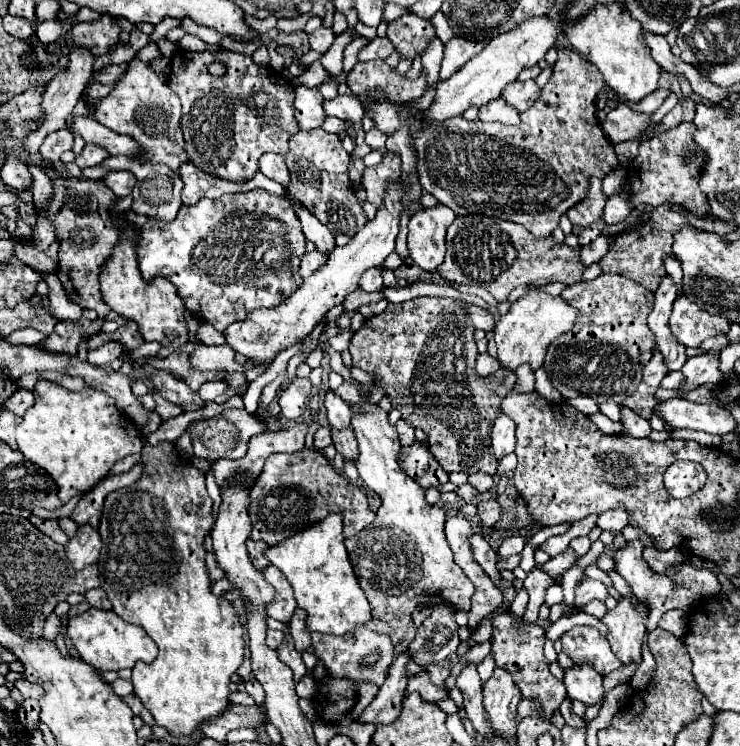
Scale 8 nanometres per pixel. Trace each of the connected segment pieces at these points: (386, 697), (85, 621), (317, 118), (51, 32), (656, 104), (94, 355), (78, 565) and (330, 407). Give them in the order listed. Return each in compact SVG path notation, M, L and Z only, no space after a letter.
M402 652L394 660L394 664L390 666L390 674L388 674L386 682L378 690L372 704L360 716L360 722L390 724L392 720L398 718L398 714L402 712L402 698L406 696L406 682L410 678L406 674L406 664L410 660L412 660L410 652Z
M90 608L74 618L68 624L68 636L78 650L80 658L92 664L98 670L122 670L134 668L138 660L152 662L156 658L156 642L136 624L128 624L118 618L114 612L102 612L98 608Z
M294 84L294 90L296 90L296 120L300 124L302 130L312 130L312 128L318 128L322 126L326 114L322 110L322 94L320 90L314 86L314 88L306 88L302 84Z
M46 20L46 22L42 22L36 28L36 38L42 44L46 44L46 46L56 44L62 38L62 22L60 20Z
M654 90L654 94L648 94L646 98L642 98L642 102L636 102L634 106L630 106L632 110L638 110L640 114L652 114L660 108L660 104L666 100L668 92L666 90Z
M112 340L112 342L96 348L96 350L90 350L90 352L88 352L88 362L94 364L94 366L104 368L104 366L108 366L112 360L116 360L116 358L122 354L122 350L124 350L122 344L120 344L118 340Z
M80 526L78 534L70 538L66 546L66 556L76 570L82 570L90 564L96 564L100 558L102 540L100 534L92 526Z
M326 390L324 406L328 412L330 426L334 426L334 428L348 428L350 426L352 408L346 402L342 402L342 398L338 398L338 394L334 390Z

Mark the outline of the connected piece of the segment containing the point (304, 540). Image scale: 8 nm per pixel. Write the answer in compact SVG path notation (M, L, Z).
M328 514L322 522L306 526L306 530L300 530L286 542L270 546L266 550L266 558L292 584L298 606L308 612L306 626L310 632L342 636L346 632L352 632L358 624L366 624L372 618L370 604L354 576L344 546L342 514Z

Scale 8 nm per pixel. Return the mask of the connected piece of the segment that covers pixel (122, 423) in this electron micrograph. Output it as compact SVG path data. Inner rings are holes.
M40 378L34 386L34 396L36 396L34 406L24 414L22 422L16 426L18 450L24 454L26 460L36 462L40 468L44 468L54 478L54 482L58 484L58 498L62 502L68 502L70 498L82 492L88 492L94 484L98 484L100 478L108 474L108 470L118 460L126 458L128 454L138 454L144 446L144 438L138 426L134 426L134 422L130 422L130 418L126 418L116 408L114 398L110 398L108 394L100 390L82 388L80 392L70 392L58 386L56 382Z

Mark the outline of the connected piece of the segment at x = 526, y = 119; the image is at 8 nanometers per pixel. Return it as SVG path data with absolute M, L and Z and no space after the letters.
M560 48L550 82L542 88L538 102L534 102L522 114L522 122L518 126L486 124L480 120L468 122L462 116L450 118L450 122L422 122L416 116L400 118L400 104L386 102L380 90L374 90L376 104L366 104L362 100L362 106L364 114L374 118L376 128L386 134L392 134L404 124L410 126L410 140L418 150L416 168L420 186L424 188L424 192L432 194L440 204L452 208L458 216L486 214L510 220L522 224L536 238L546 238L558 226L560 216L584 198L590 188L588 178L604 178L618 164L614 146L606 140L596 118L596 94L602 86L604 82L602 74L598 74L598 68L590 66L590 62L586 62L586 58L582 58L578 52L570 48Z

